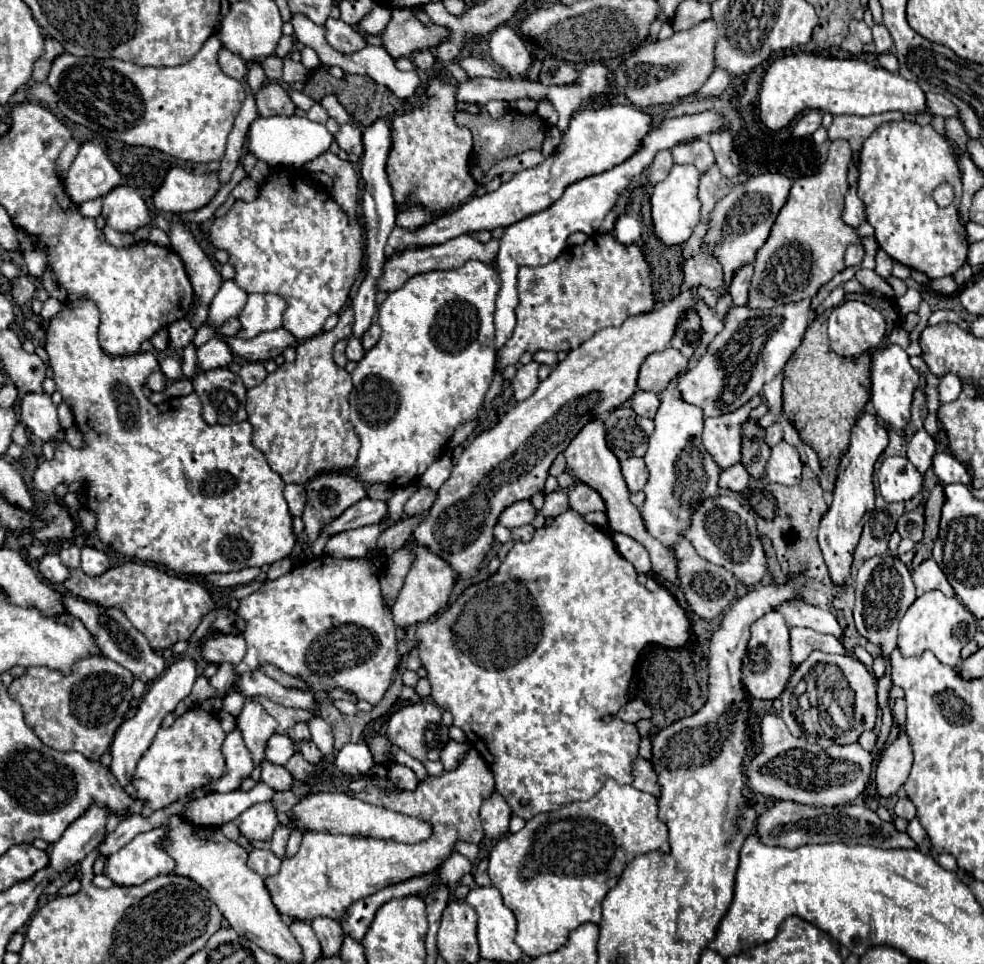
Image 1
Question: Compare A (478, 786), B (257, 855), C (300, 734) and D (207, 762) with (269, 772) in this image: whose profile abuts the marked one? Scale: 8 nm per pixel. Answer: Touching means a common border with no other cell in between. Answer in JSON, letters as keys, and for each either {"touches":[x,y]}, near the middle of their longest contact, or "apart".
{"A":{"touches":[291,774]},"B":"apart","C":"apart","D":"apart"}

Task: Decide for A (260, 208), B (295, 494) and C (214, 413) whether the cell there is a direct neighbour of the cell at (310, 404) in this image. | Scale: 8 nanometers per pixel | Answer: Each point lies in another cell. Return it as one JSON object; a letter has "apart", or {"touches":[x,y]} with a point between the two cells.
{"A":{"touches":[312,336]},"B":{"touches":[295,483]},"C":{"touches":[245,404]}}

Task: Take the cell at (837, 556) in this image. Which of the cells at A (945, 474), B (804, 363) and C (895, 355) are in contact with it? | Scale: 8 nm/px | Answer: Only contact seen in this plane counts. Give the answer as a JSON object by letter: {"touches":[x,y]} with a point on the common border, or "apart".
{"A":"apart","B":{"touches":[846,450]},"C":{"touches":[878,417]}}

